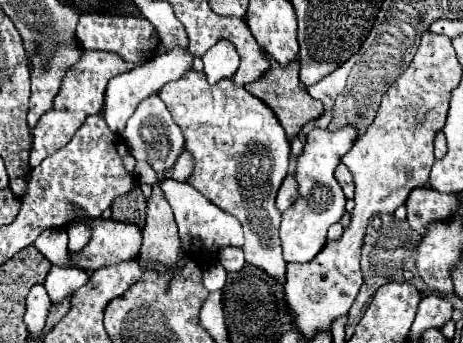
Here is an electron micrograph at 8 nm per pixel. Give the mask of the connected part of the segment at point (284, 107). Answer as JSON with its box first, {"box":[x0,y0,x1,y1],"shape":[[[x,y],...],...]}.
{"box":[246,64,324,142],"shape":[[[274,64],[274,68],[262,80],[256,80],[254,84],[246,86],[246,90],[252,96],[260,98],[276,114],[276,118],[282,124],[290,142],[296,138],[296,134],[302,130],[302,126],[306,126],[308,122],[312,122],[324,114],[324,104],[320,100],[314,100],[306,92],[306,88],[300,84],[298,70],[300,70],[298,64],[292,64],[290,68],[278,68],[278,64]]]}

